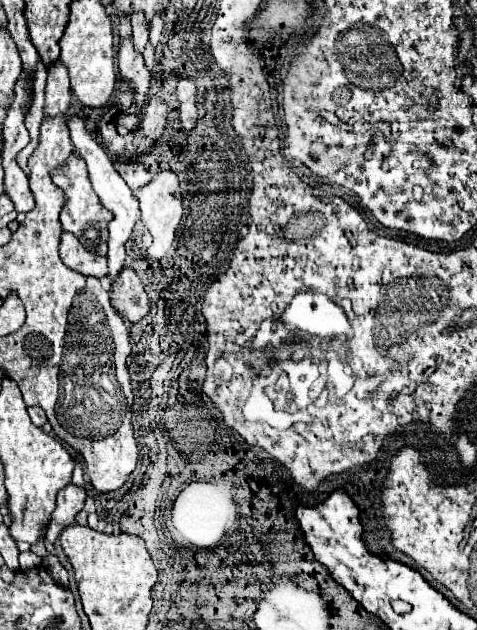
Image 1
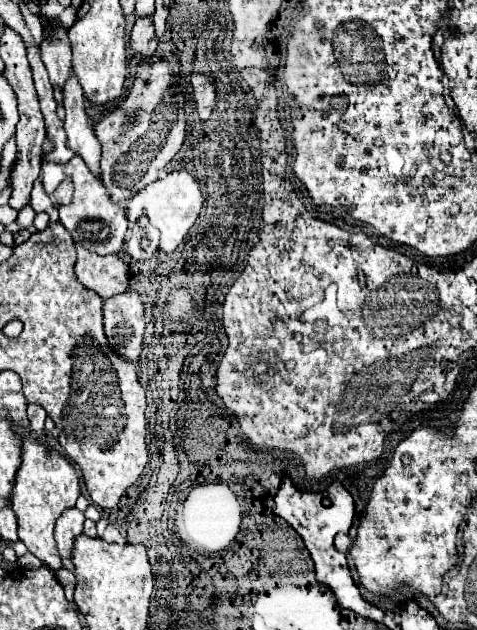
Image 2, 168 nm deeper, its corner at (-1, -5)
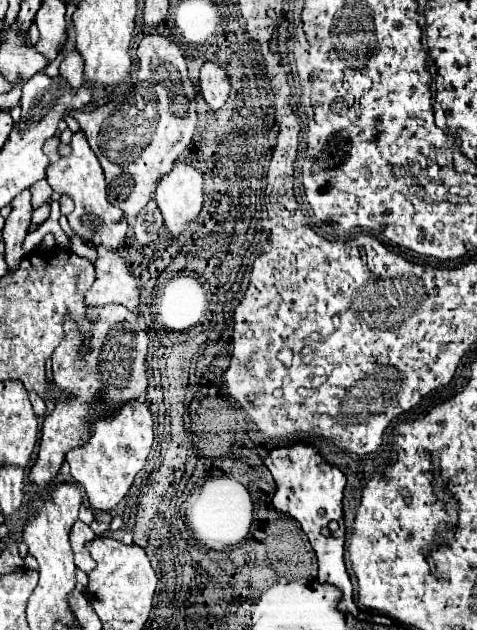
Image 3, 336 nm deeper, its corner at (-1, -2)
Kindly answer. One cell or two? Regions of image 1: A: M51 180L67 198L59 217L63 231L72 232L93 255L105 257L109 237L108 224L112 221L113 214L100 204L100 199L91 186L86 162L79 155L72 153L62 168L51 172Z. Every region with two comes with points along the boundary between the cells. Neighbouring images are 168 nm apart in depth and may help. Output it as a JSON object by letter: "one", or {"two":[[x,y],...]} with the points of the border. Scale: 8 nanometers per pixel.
{"A":"one"}

